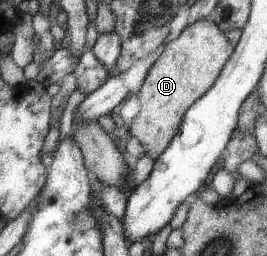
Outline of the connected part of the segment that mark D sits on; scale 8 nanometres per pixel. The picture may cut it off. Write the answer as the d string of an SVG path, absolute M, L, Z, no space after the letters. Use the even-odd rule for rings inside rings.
M206 18L187 23L178 36L167 39L162 53L136 94L140 111L129 128L129 135L140 142L145 154L155 159L164 152L178 132L187 110L215 84L216 77L232 53L232 47L224 39L222 31Z

